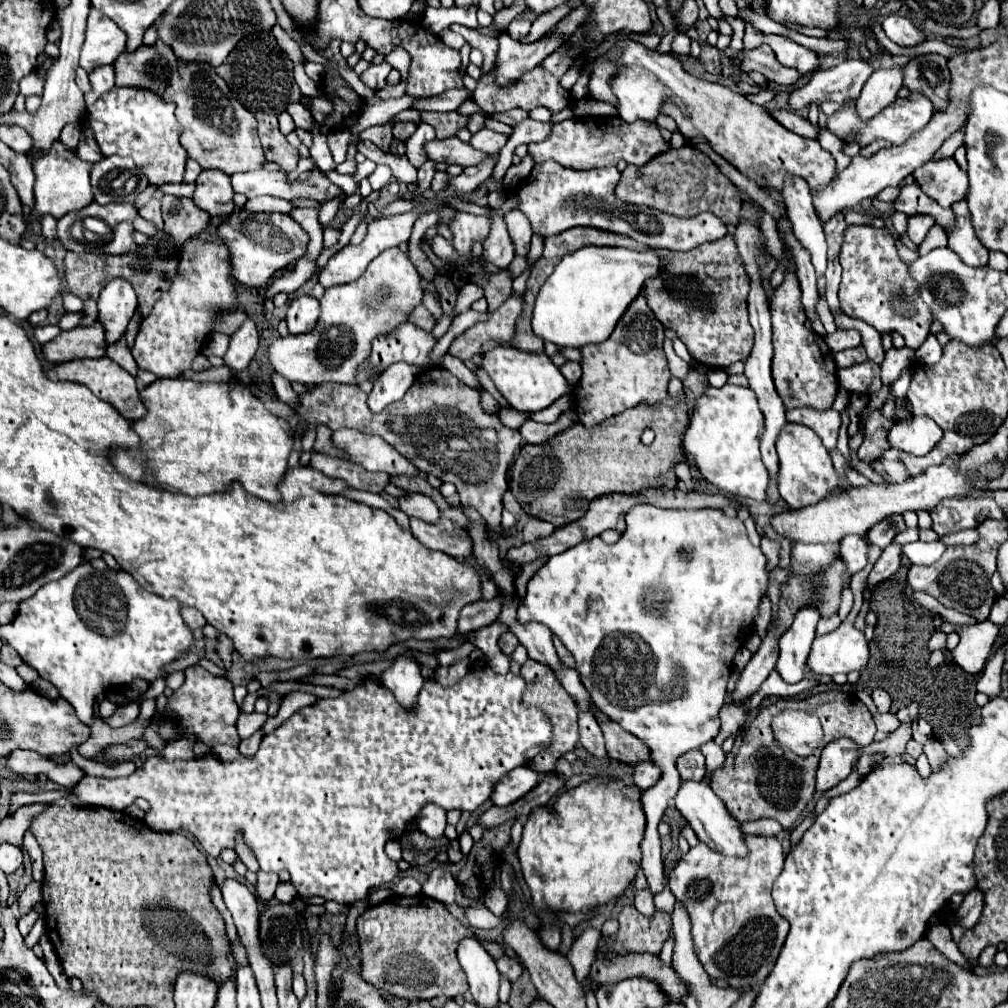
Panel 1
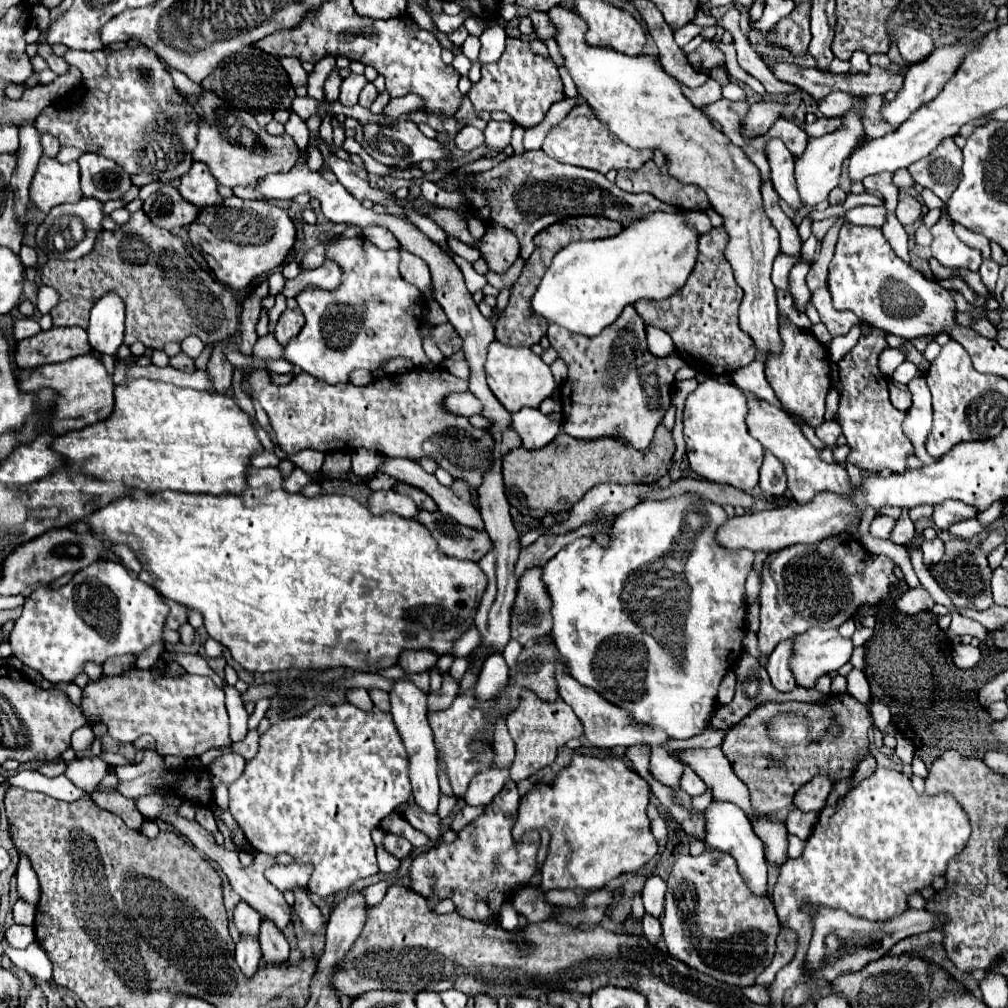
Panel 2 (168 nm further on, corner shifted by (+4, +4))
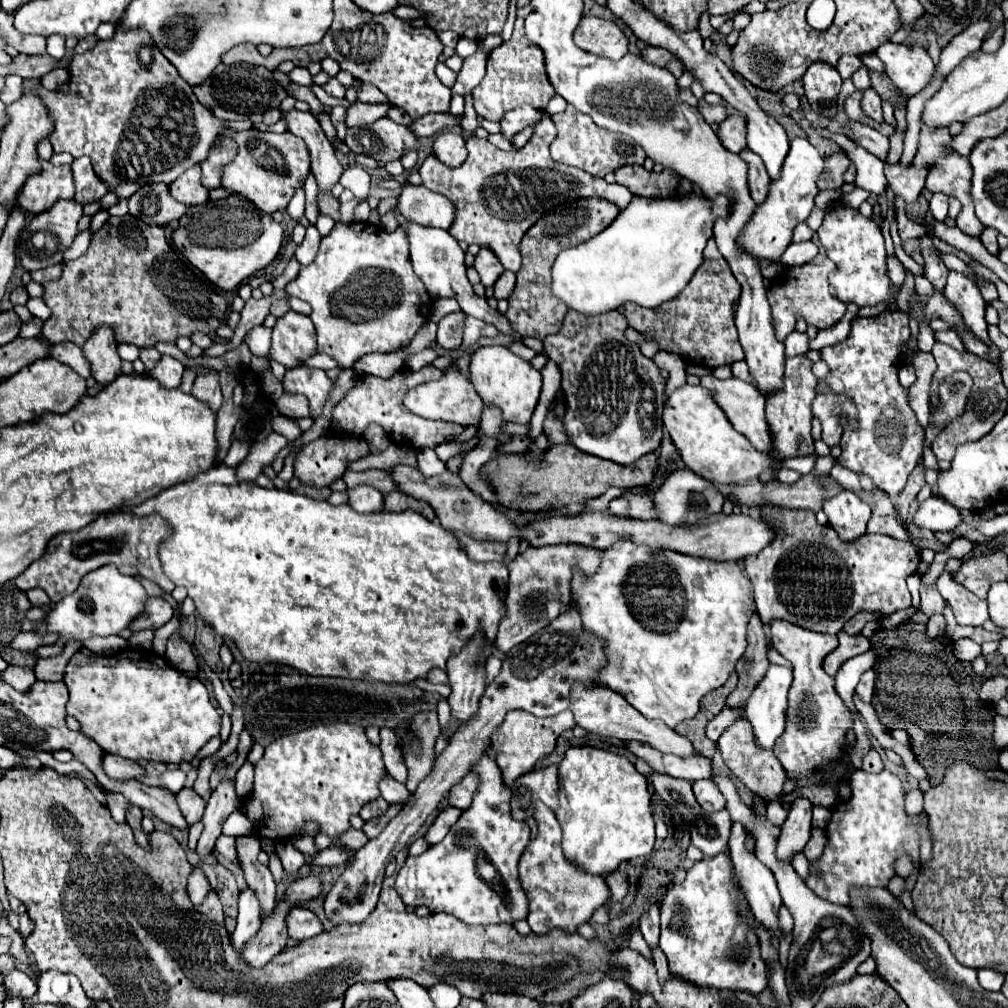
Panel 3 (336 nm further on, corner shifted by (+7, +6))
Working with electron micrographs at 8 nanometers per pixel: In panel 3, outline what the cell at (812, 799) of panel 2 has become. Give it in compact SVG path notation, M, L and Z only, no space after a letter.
M798 797L790 807L788 819L782 825L782 831L778 837L776 857L780 861L790 863L794 859L794 853L800 853L806 847L812 831L810 821L812 821L812 803L804 797Z

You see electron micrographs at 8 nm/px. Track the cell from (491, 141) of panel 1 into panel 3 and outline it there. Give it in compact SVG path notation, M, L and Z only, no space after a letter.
M442 131L432 145L432 153L438 155L440 161L444 161L446 167L458 167L466 161L468 151L466 151L466 141L460 133L450 133Z

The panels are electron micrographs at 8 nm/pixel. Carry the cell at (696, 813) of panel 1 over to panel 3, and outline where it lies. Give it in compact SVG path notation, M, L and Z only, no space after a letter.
M734 823L728 847L730 847L730 855L732 855L732 861L734 861L736 873L740 877L740 883L742 883L744 891L746 891L746 897L750 901L750 907L752 907L752 913L754 913L756 921L760 921L766 929L770 929L774 933L776 939L780 939L782 937L782 929L778 925L778 909L782 905L782 899L780 899L776 881L774 881L774 875L770 873L770 869L766 869L766 865L762 865L754 857L754 853L748 853L748 849L746 849L744 843L746 843L746 831L744 831L744 827L740 823Z

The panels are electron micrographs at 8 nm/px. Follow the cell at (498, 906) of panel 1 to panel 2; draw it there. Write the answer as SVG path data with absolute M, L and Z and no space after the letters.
M506 901L502 904L500 911L500 917L498 917L498 922L503 929L507 931L513 931L518 928L519 914L513 907L510 901Z

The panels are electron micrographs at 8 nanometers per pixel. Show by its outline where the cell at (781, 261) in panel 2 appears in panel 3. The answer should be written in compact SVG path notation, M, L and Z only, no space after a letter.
M806 241L806 243L792 243L784 257L782 257L782 265L784 267L794 267L794 265L802 265L812 261L818 255L818 245L814 241Z

